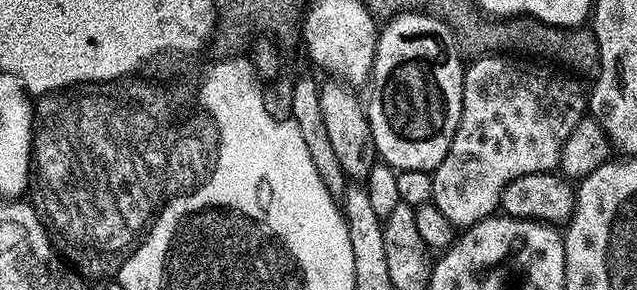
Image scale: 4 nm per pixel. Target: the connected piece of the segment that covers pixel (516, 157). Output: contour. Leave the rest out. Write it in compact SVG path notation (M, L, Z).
M512 55L477 57L465 68L460 122L454 131L454 139L450 143L450 151L446 151L446 159L442 159L442 163L438 163L438 167L431 170L430 173L433 183L431 204L436 205L438 211L442 211L442 215L446 215L448 222L457 230L463 231L467 229L469 225L473 225L482 219L493 216L493 214L500 209L500 196L502 195L502 191L514 179L518 179L522 175L550 173L559 166L560 152L566 143L566 139L570 139L570 131L574 131L574 127L578 127L578 123L586 115L586 89L585 86L583 89L574 78L567 77L566 74L559 73L556 69L559 68L553 67L548 63L537 63L532 59L517 59Z

